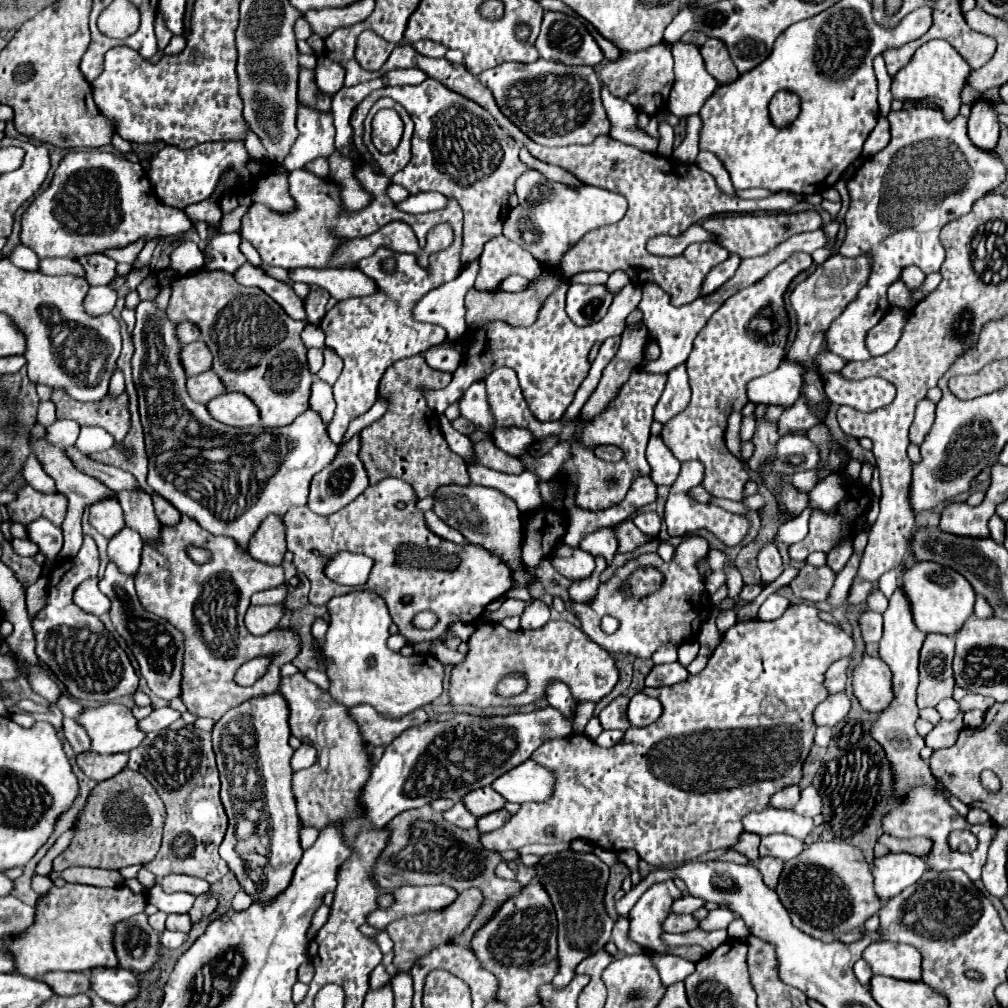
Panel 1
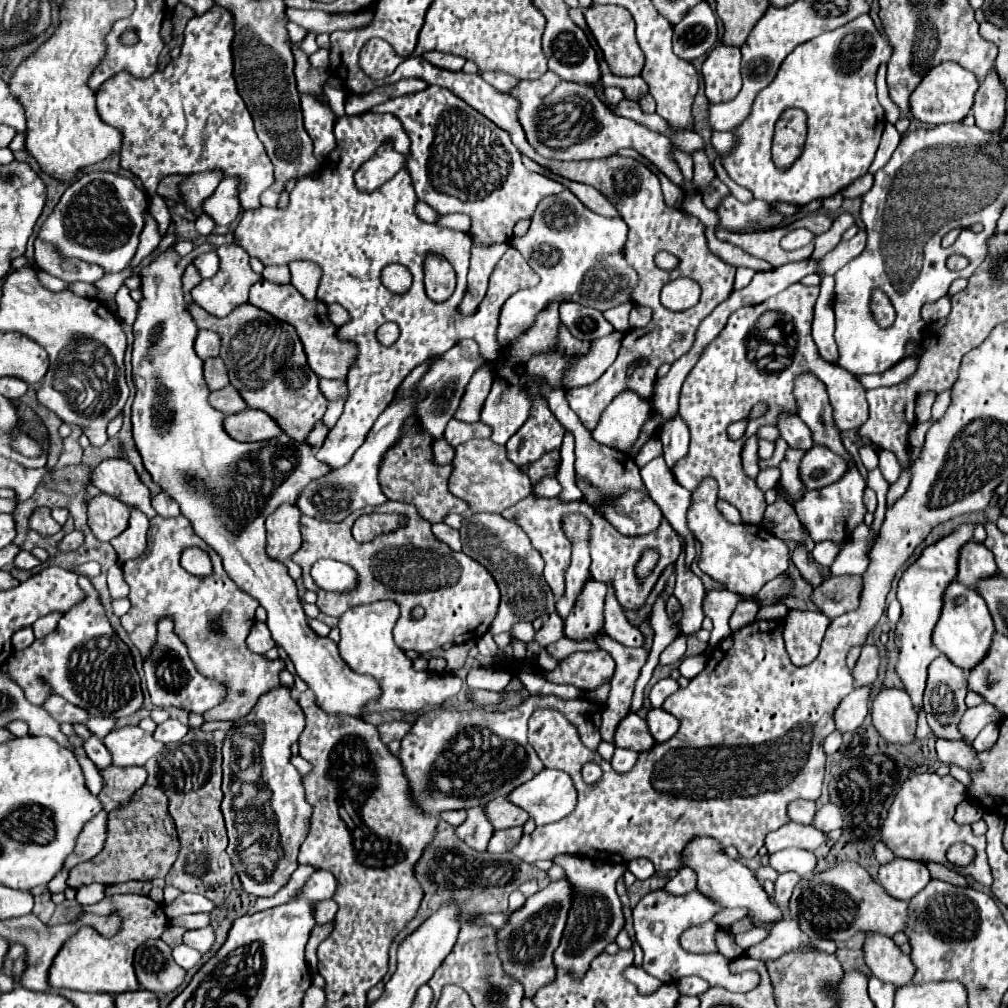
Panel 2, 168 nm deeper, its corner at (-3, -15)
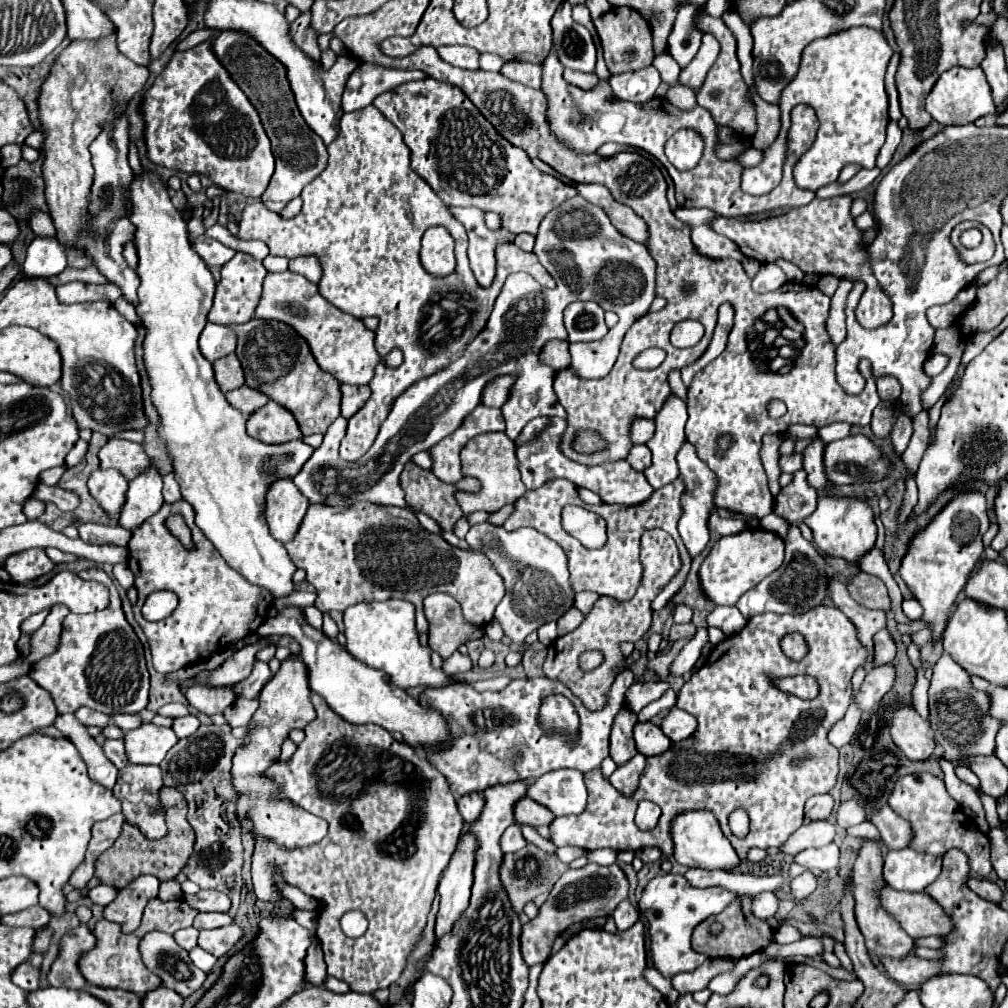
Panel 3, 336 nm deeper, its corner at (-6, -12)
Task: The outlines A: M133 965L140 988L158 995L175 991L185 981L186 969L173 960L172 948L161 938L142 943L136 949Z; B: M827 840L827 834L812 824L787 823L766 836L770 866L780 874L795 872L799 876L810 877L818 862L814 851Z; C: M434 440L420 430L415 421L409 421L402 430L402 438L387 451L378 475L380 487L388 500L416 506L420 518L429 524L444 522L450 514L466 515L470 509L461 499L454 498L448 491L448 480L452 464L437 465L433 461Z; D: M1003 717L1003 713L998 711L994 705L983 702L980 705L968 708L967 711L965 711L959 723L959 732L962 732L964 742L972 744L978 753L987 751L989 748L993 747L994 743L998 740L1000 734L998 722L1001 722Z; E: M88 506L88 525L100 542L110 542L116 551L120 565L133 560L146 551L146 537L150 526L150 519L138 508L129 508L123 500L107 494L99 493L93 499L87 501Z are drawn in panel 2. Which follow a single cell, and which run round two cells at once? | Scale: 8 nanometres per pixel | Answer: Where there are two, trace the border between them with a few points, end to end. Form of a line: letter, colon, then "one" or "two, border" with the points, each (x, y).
A: one
B: two, border (813, 852), (802, 848), (788, 847), (770, 854)
C: one
D: two, border (997, 724), (995, 722), (987, 724), (971, 741), (972, 743)
E: two, border (130, 508), (127, 526), (110, 542)

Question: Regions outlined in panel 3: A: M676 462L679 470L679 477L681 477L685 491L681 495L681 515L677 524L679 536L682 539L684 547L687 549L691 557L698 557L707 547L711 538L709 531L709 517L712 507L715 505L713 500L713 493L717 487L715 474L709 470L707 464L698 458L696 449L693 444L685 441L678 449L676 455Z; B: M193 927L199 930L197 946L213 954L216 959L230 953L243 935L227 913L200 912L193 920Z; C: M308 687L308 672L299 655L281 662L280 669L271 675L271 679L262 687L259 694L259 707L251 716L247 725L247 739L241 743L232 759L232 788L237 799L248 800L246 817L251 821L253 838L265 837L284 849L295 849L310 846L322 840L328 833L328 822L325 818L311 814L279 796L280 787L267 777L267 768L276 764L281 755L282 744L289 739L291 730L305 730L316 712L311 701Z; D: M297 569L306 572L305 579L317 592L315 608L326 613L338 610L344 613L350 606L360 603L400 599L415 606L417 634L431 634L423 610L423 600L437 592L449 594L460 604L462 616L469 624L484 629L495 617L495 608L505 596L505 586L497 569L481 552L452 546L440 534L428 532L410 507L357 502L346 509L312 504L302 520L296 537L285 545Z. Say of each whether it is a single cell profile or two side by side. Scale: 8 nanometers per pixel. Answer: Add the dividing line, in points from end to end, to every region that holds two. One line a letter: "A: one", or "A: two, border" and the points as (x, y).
A: one
B: two, border (232, 923), (214, 928), (205, 928), (199, 931)
C: one
D: one

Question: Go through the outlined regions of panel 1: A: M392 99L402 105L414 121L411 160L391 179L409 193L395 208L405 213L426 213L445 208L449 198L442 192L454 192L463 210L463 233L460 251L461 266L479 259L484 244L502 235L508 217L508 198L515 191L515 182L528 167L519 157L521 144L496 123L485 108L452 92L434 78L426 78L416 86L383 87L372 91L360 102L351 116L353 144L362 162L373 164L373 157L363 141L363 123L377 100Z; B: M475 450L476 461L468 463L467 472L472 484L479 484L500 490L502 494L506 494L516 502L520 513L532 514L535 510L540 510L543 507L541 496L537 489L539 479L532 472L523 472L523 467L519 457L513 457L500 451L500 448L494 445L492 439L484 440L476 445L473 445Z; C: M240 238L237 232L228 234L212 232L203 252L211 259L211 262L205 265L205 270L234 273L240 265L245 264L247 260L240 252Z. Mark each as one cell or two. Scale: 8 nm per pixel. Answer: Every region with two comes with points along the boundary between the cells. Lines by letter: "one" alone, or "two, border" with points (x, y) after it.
A: two, border (441, 194), (429, 190), (409, 195)
B: two, border (475, 462), (508, 474), (523, 472)
C: one

